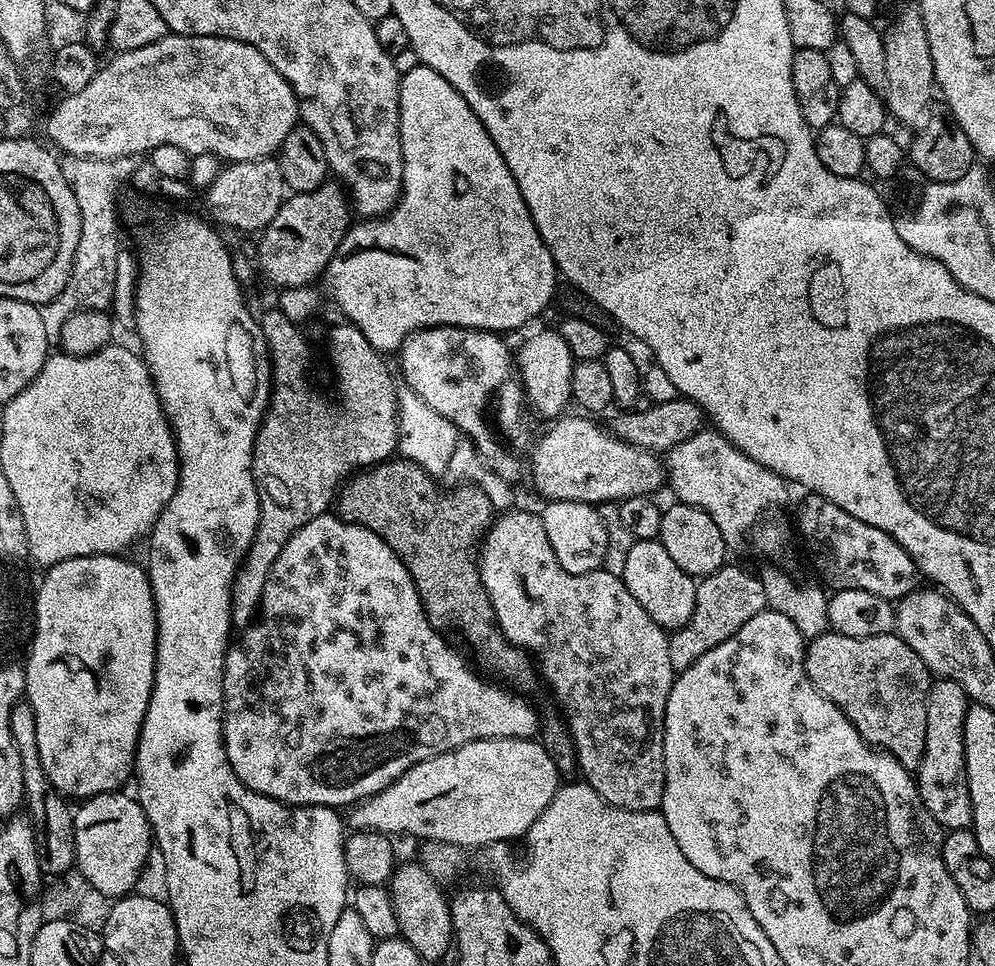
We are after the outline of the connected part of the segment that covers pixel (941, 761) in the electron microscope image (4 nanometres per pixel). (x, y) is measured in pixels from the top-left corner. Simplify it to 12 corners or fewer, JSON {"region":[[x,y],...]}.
{"region":[[937,679],[926,698],[916,789],[934,822],[971,829],[966,690]]}

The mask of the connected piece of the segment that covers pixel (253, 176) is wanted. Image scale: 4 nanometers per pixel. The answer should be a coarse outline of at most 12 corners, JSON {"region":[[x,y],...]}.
{"region":[[275,157],[227,163],[206,189],[213,221],[259,233],[288,189]]}

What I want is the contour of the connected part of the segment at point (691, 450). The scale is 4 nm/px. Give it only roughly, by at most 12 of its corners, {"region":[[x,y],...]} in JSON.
{"region":[[712,428],[666,454],[669,489],[710,515],[730,548],[783,477]]}

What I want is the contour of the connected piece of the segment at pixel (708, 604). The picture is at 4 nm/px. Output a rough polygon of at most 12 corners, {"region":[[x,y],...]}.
{"region":[[728,562],[696,585],[668,638],[673,673],[767,608],[755,571]]}

